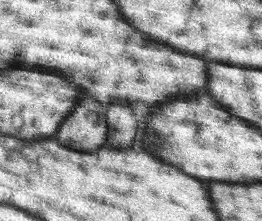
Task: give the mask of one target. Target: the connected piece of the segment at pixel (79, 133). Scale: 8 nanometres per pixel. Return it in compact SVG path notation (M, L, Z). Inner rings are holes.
M80 98L76 108L62 120L54 138L72 151L95 152L104 146L107 136L106 106L96 100Z

